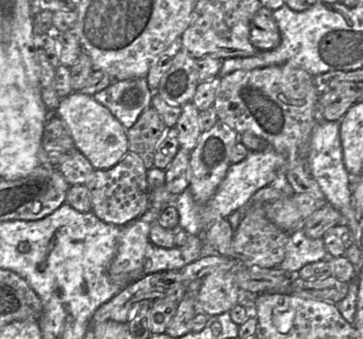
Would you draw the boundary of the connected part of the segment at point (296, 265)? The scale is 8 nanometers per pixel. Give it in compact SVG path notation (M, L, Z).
M302 224L289 234L285 257L279 268L289 275L296 273L306 264L323 260L328 256L323 238L311 239L305 235Z

